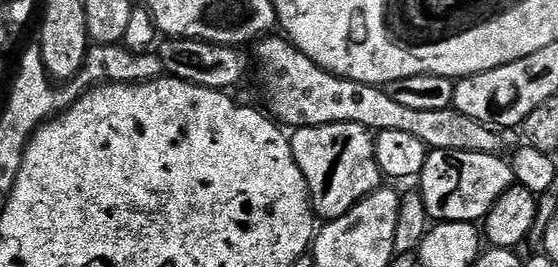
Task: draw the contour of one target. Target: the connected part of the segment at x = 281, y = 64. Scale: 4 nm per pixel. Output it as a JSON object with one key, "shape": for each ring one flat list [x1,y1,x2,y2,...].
{"shape":[[272,33,254,44,256,63,264,78,266,111,275,122,288,129,298,127,321,127,331,123,353,123,367,127,369,131,398,129,418,137,433,151,457,151,458,153,497,154,504,139,499,130,488,127,482,121,458,113,455,107,446,109,406,109,389,97,384,87,343,79,331,71,322,69,306,53,302,53,287,37]]}

